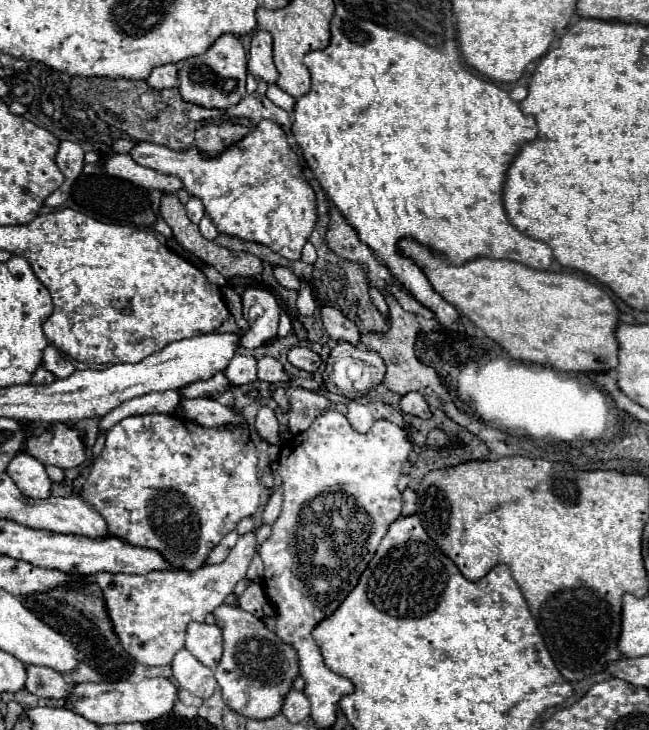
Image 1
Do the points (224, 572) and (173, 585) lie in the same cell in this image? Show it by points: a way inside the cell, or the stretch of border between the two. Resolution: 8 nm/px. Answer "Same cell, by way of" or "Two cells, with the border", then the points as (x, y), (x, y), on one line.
Same cell, by way of (198, 580)

